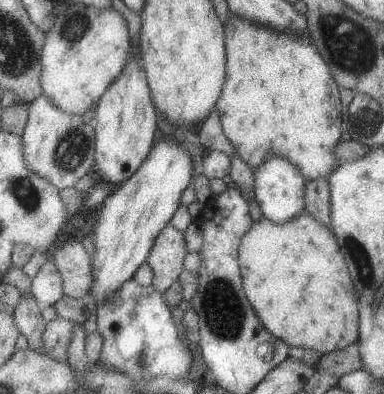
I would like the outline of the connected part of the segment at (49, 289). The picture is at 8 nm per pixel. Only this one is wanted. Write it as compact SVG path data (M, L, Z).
M51 258L32 279L31 294L42 307L54 306L63 298L63 280Z

